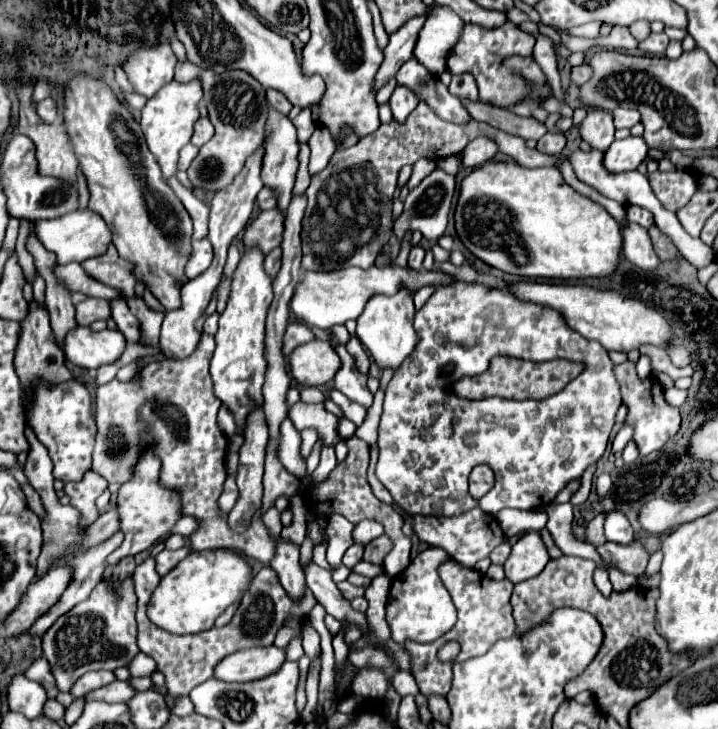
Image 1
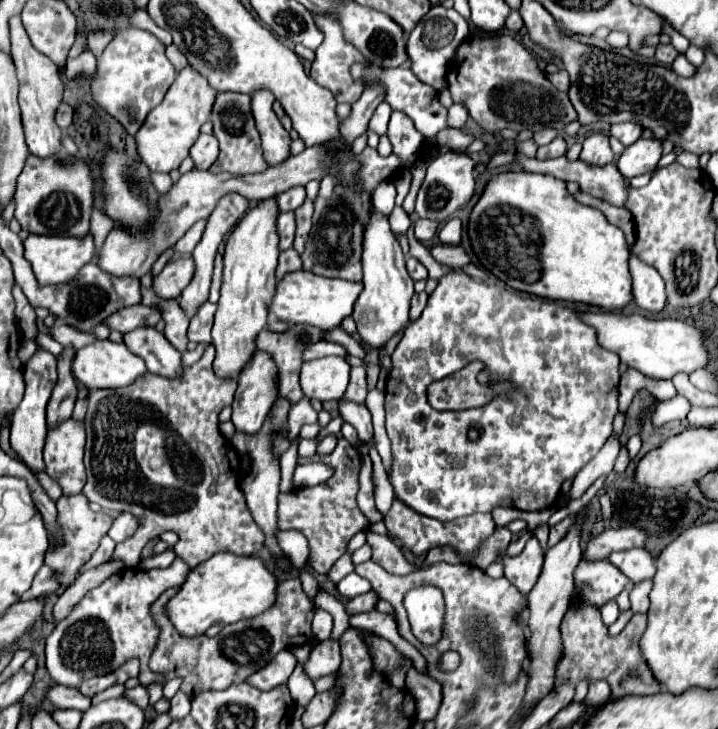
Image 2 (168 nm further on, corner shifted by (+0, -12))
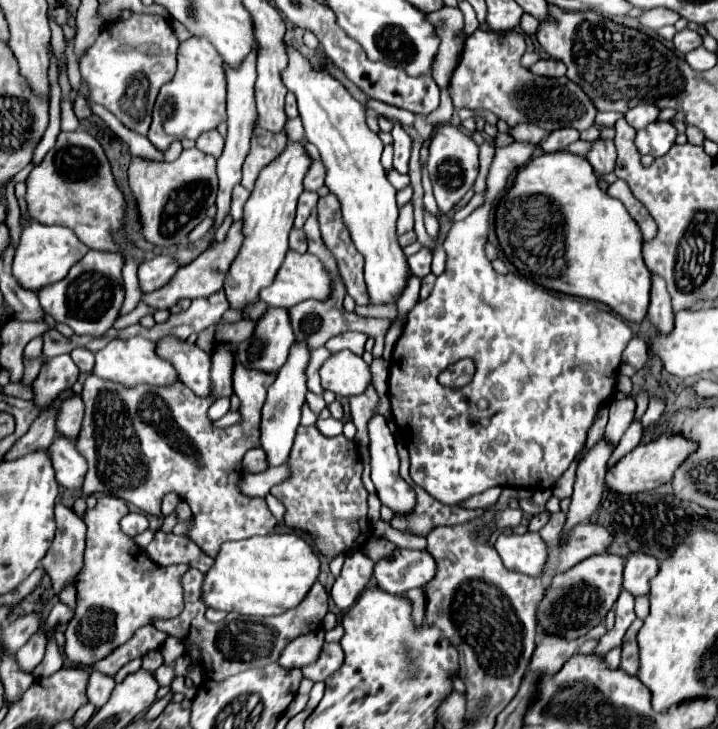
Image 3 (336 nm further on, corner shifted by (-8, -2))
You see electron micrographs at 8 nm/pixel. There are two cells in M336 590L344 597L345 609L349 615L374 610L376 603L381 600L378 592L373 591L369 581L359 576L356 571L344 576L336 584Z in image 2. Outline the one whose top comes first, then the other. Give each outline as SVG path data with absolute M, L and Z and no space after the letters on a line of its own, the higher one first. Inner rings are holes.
M356 571L350 572L348 576L344 576L336 584L336 590L340 596L344 597L344 601L351 600L351 598L364 594L370 589L372 589L372 586L369 581L359 576Z
M373 589L351 598L351 600L345 600L345 609L349 615L354 613L369 612L376 608L376 603L381 600L378 592Z

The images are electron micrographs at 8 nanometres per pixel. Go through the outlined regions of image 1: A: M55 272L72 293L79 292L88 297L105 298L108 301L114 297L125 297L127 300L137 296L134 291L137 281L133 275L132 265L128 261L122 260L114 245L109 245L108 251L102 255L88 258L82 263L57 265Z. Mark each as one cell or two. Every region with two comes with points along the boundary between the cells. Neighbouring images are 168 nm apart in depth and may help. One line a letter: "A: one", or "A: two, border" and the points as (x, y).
A: two, border (81, 263), (81, 267), (91, 277), (117, 289), (123, 296)

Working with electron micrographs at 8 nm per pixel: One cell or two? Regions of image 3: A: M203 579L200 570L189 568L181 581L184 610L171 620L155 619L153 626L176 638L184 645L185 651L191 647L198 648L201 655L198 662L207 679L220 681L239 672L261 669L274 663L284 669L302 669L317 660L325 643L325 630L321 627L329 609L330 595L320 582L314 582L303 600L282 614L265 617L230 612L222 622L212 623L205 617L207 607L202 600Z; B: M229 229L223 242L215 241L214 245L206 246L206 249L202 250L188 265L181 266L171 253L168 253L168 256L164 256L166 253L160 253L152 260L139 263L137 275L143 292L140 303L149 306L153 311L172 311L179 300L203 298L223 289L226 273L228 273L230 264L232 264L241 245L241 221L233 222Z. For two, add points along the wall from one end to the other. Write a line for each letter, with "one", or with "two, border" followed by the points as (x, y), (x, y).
A: two, border (321, 629), (304, 633), (292, 639), (283, 648), (276, 660), (277, 662)
B: two, border (181, 266), (162, 287), (143, 293)

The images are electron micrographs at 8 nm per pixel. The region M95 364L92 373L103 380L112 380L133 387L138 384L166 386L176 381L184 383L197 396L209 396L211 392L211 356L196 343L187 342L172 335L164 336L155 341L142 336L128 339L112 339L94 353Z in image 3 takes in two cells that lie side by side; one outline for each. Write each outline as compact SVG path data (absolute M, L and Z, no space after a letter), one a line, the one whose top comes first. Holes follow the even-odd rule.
M172 335L155 340L158 357L170 362L178 373L178 379L197 396L209 396L211 392L211 356L196 343L187 342Z
M134 336L128 339L112 339L111 341L94 353L95 364L92 373L103 380L112 380L123 384L124 387L133 387L138 384L154 386L166 386L178 379L175 368L155 352L155 341L147 340L142 336Z

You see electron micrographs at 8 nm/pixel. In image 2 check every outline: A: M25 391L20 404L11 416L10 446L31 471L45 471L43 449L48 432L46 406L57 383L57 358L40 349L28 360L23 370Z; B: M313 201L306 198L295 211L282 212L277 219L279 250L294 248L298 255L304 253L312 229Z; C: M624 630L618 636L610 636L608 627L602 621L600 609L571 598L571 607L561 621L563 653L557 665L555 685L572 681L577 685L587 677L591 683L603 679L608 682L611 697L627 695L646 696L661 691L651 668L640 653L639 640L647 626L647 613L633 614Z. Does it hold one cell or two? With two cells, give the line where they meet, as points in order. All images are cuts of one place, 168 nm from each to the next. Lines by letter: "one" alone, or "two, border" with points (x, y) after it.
A: one
B: two, border (295, 211), (296, 226), (292, 242), (293, 247)
C: one

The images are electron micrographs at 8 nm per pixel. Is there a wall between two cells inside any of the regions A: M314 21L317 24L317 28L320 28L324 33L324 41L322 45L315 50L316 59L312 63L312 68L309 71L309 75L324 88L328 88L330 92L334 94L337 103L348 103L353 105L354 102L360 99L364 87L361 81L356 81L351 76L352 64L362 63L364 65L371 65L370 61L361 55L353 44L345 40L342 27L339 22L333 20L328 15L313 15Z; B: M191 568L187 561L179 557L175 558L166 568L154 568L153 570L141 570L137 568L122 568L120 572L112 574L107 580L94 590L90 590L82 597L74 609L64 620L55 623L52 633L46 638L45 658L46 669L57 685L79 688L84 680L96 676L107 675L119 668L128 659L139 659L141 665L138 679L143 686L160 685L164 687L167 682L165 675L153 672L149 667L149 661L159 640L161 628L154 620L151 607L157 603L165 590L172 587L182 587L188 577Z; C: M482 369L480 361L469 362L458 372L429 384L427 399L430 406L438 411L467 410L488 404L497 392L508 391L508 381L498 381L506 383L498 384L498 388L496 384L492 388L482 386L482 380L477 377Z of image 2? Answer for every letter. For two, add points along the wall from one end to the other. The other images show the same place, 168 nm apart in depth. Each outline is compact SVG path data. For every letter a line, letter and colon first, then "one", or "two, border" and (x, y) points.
A: one
B: one
C: one

